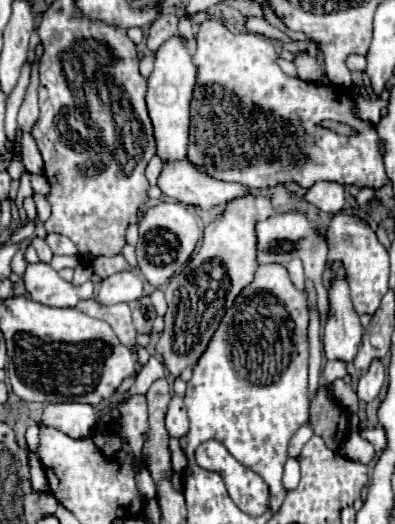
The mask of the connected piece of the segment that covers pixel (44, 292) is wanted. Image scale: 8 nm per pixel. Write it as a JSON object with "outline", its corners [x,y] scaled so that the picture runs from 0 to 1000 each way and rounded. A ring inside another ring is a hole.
{"outline":[[[111,500],[66,508],[61,546],[86,576],[142,584],[142,588],[187,588],[197,573],[218,573],[238,565],[233,534],[223,534],[208,546],[182,546],[177,538],[162,538],[127,504]]]}

